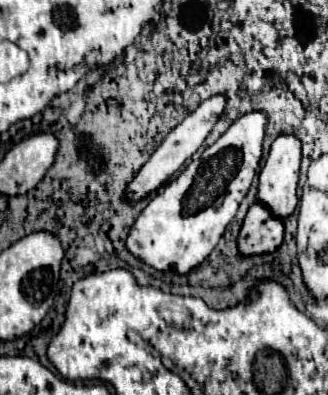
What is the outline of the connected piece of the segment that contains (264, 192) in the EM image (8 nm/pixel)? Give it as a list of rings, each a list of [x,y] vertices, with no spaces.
[[[280,135],[268,153],[268,159],[260,171],[260,183],[256,199],[266,205],[276,219],[286,219],[296,209],[296,185],[300,171],[300,141],[294,135]]]

